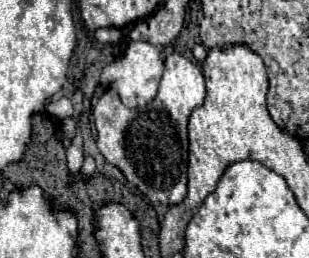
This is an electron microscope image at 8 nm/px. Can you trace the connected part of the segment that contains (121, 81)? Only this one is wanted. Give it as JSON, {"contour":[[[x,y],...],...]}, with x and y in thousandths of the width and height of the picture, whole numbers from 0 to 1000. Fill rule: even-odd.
{"contour":[[[421,163],[421,178],[388,225],[337,260],[324,295],[324,326],[356,349],[375,349],[401,411],[466,415],[508,368],[528,279],[524,186],[485,178],[479,163]]]}

